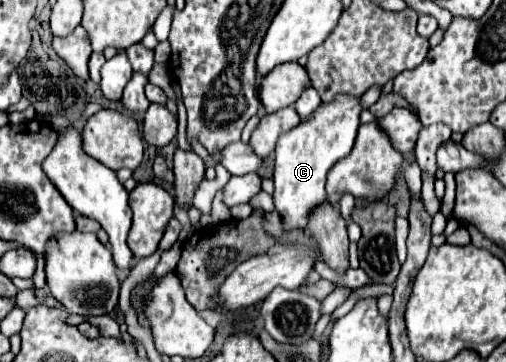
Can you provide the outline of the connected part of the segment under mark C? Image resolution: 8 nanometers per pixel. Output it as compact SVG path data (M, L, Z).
M336 95L334 103L318 107L308 121L302 121L292 131L282 133L276 143L276 167L274 167L274 205L284 219L286 229L306 229L308 213L326 201L326 175L334 163L344 159L354 145L360 125L362 103L354 95Z

